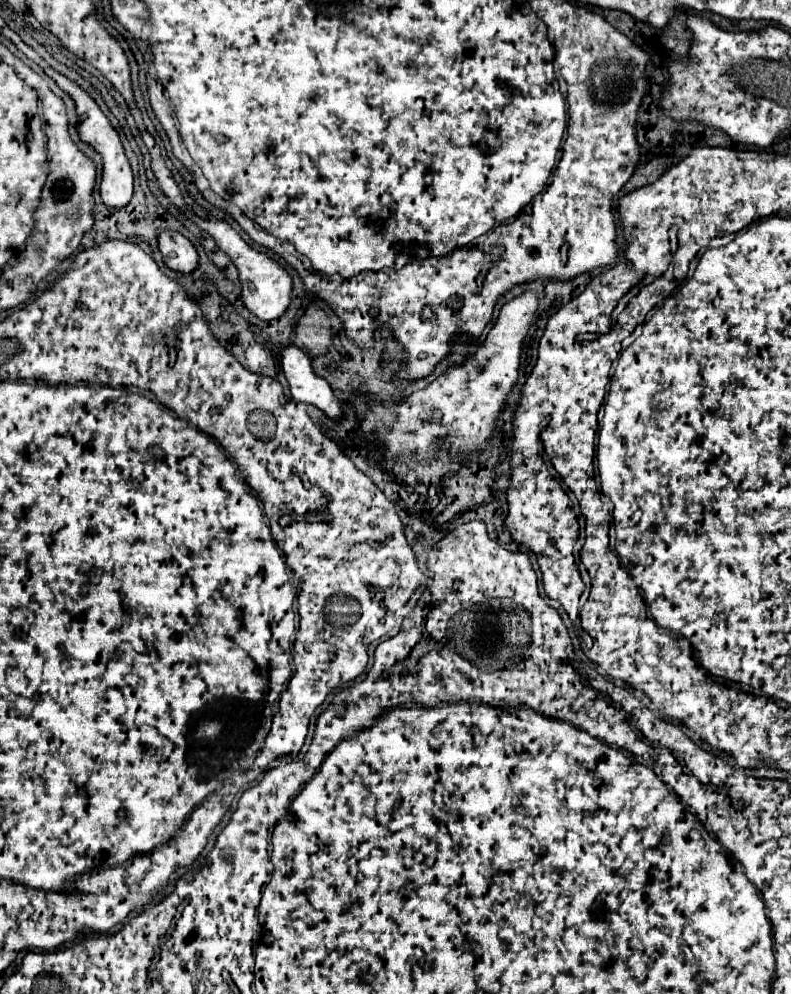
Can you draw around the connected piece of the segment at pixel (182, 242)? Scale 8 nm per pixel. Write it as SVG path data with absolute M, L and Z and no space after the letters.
M163 229L159 231L157 241L159 241L159 251L163 255L163 261L169 269L189 273L197 267L197 249L179 231Z

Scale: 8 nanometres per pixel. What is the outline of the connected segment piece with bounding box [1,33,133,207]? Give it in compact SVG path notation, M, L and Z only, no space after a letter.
M1 33L3 37L7 37L7 39L11 39L17 47L19 47L19 51L23 51L29 59L33 59L49 77L53 77L55 79L55 83L65 91L65 93L69 93L73 99L75 99L75 105L77 105L77 115L79 115L79 135L81 135L81 141L85 141L85 143L89 143L89 145L93 145L95 147L95 151L99 151L101 153L101 157L103 157L103 181L101 181L101 199L103 199L103 203L107 203L107 207L123 207L123 205L127 205L129 201L131 201L131 195L133 195L133 171L131 171L131 165L129 165L129 159L125 157L125 151L123 151L123 143L121 143L121 139L119 139L119 133L113 129L113 125L109 123L109 119L105 117L105 113L101 111L101 107L95 103L95 99L87 93L87 91L83 91L75 81L71 81L69 77L65 77L65 75L61 75L61 73L57 73L53 67L49 67L43 59L41 59L41 55L37 55L37 51L35 49L31 49L29 45L25 45L23 41L21 41L21 37L17 35L17 33Z

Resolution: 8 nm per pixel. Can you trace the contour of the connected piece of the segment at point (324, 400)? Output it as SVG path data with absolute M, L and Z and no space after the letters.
M295 345L281 347L281 365L295 401L317 405L331 419L341 417L341 405L335 399L331 387L327 385L325 379L313 373L309 357L299 347Z

